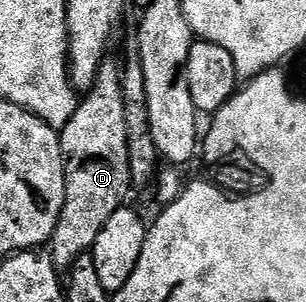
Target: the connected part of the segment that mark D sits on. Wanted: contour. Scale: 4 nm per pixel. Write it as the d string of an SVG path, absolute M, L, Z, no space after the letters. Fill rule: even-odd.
M113 59L103 61L93 89L79 100L72 119L60 129L62 154L66 157L66 198L60 211L60 219L56 223L56 231L48 242L50 258L54 260L54 267L59 271L73 269L76 259L87 256L93 250L96 235L104 231L104 223L108 223L108 219L112 219L112 215L116 215L116 211L127 204L126 196L132 193L121 81L119 62L114 62Z

